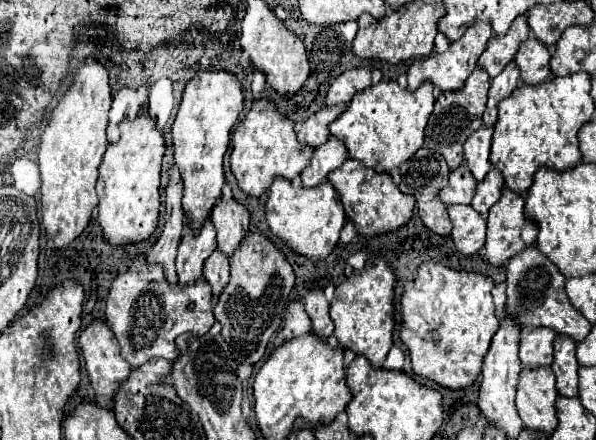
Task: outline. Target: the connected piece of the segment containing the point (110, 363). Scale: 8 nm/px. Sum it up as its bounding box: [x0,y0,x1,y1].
[79,320,131,408]

